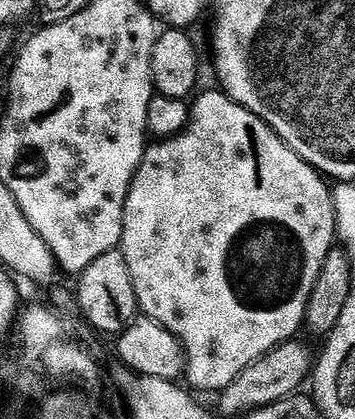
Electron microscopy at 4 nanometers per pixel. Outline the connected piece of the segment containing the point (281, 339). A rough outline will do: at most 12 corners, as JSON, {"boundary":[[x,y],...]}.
{"boundary":[[201,91],[122,241],[197,393],[304,328],[333,191]]}

